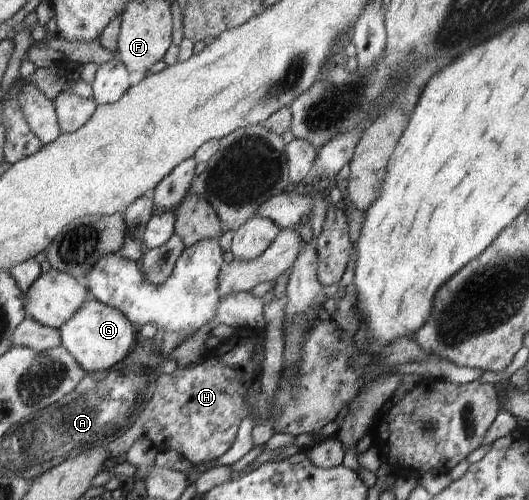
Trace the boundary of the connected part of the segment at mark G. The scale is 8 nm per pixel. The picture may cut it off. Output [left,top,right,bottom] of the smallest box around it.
[58,296,139,374]

